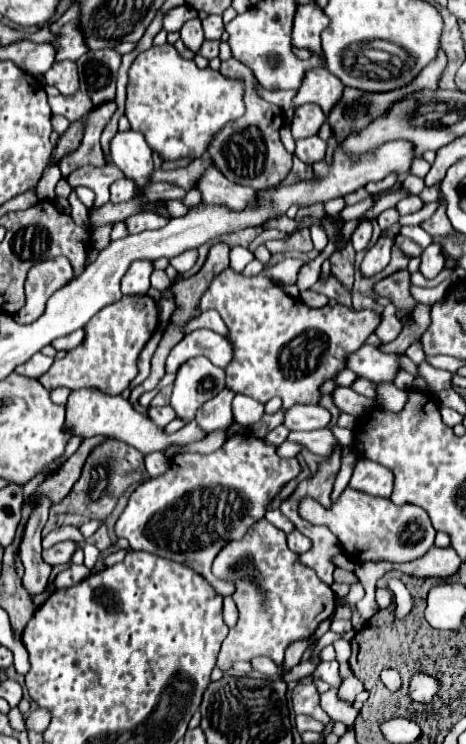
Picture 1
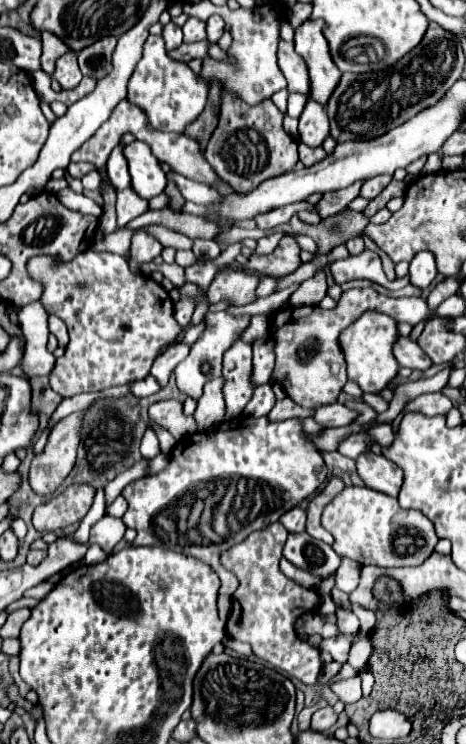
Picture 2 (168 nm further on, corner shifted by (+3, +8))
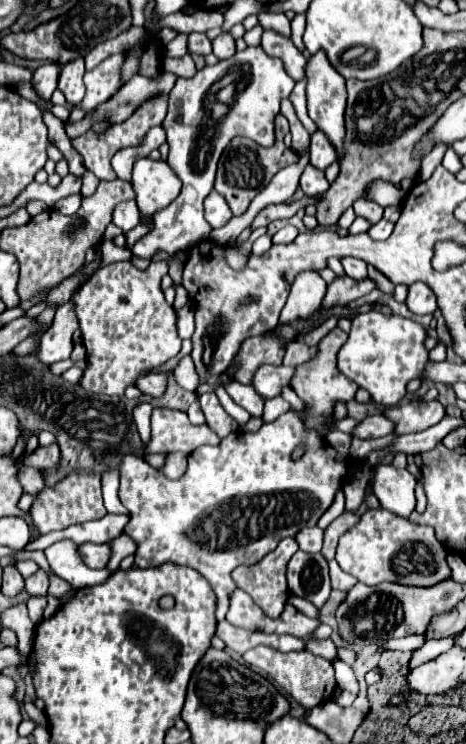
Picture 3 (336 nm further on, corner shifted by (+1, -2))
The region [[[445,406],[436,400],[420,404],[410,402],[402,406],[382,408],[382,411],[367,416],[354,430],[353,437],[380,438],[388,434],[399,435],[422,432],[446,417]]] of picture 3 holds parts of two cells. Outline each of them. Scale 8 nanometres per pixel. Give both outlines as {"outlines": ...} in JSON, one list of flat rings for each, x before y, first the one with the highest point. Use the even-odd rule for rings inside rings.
{"outlines":[[[437,399,425,404,410,402,402,406,382,408,382,412,394,421,395,433,399,435,422,432,447,416,445,406]],[[383,412,367,416,354,430,353,437,357,438,380,438,395,433,395,424,390,417]]]}

